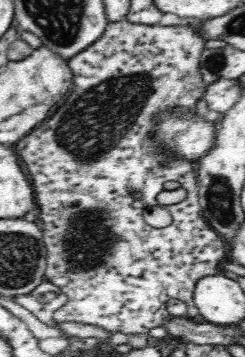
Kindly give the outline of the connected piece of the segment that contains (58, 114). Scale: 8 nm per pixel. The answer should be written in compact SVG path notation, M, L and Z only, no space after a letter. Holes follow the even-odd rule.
M123 18L119 20L119 22L108 22L106 27L106 32L103 32L103 35L99 37L97 42L93 42L93 45L87 46L86 50L79 52L79 54L75 54L73 58L68 60L69 66L73 69L74 73L74 86L71 88L71 91L65 96L63 101L54 109L51 113L51 116L45 120L43 123L39 124L39 126L35 127L35 130L32 130L26 137L23 137L23 142L25 142L25 148L21 148L21 150L17 150L16 154L18 159L21 161L22 164L25 164L27 167L26 170L29 170L29 176L31 176L31 186L33 187L33 194L35 202L37 202L37 206L39 206L39 217L41 222L43 222L43 228L41 228L43 233L43 243L46 248L46 269L43 275L44 282L50 282L55 286L59 286L59 289L67 296L68 301L65 306L61 306L54 312L55 320L61 323L69 323L69 322L79 322L81 324L95 324L97 326L101 326L101 328L105 328L111 332L124 332L125 334L148 334L149 330L153 330L153 328L159 328L159 326L165 326L165 324L169 324L169 320L173 318L173 315L167 311L167 302L169 302L169 298L179 298L179 300L183 300L187 304L187 312L184 315L185 318L193 318L194 316L198 315L198 308L195 306L194 303L194 293L195 288L197 287L197 282L201 280L201 278L215 276L215 274L223 274L224 270L222 269L223 261L221 260L223 256L225 256L225 243L222 241L222 238L207 224L206 219L202 217L202 207L198 201L198 180L197 180L197 171L193 169L193 166L190 162L187 161L173 161L171 157L165 157L163 155L163 151L161 149L157 149L157 144L154 144L152 140L150 140L150 126L152 125L152 116L155 113L159 113L164 111L167 107L172 107L173 105L179 105L179 107L187 107L187 109L195 109L195 103L197 102L200 96L207 90L207 85L203 81L203 76L201 75L200 71L200 64L201 64L201 56L202 53L206 50L206 38L204 38L204 30L202 30L202 22L205 20L184 20L181 24L175 24L175 26L148 26L143 24L134 24L129 22L127 18ZM169 180L177 180L177 182L181 183L181 188L186 190L186 197L177 202L175 204L167 204L162 205L163 208L169 210L172 216L172 223L164 228L156 228L152 227L151 225L147 224L143 219L143 208L145 208L148 204L157 205L157 196L163 192L163 184L165 182L169 182ZM133 191L141 191L143 193L143 198L137 202L136 200L132 199L132 192Z

